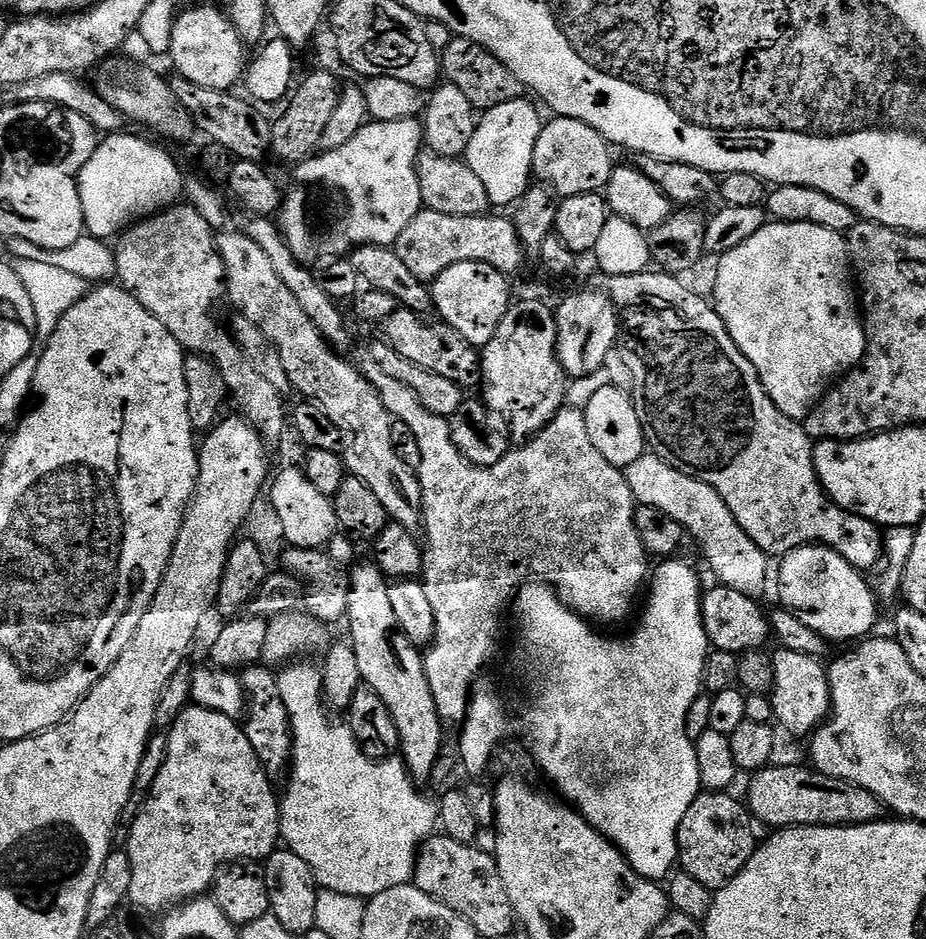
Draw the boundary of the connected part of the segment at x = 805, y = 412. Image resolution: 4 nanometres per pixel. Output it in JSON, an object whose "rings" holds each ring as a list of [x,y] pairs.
{"rings":[[[769,222],[754,238],[746,238],[742,246],[719,257],[717,264],[714,307],[730,338],[758,370],[774,406],[791,420],[804,421],[837,378],[861,367],[868,351],[858,288],[850,275],[847,239],[813,224]]]}

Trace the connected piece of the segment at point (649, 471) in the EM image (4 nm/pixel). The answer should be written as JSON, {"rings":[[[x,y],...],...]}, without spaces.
{"rings":[[[650,450],[645,451],[644,455],[640,456],[636,462],[630,462],[630,466],[623,469],[623,473],[637,505],[645,504],[654,506],[654,510],[662,510],[662,514],[670,517],[674,523],[680,525],[687,535],[689,532],[700,543],[700,548],[704,551],[704,556],[708,559],[713,574],[720,579],[717,581],[723,587],[733,588],[753,598],[759,597],[759,592],[768,584],[770,557],[753,542],[750,534],[746,534],[746,530],[742,530],[742,526],[738,526],[734,514],[730,514],[730,506],[726,506],[726,502],[722,502],[722,494],[718,494],[718,490],[714,490],[714,486],[706,486],[706,482],[674,470],[674,466],[670,466]]]}

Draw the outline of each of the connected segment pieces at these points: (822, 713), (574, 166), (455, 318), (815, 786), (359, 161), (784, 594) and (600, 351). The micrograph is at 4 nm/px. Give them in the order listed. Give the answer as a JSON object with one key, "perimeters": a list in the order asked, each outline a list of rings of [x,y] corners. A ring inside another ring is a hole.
{"perimeters":[[[[780,648],[772,656],[774,662],[774,686],[770,693],[775,723],[792,736],[811,737],[828,719],[832,711],[832,691],[828,681],[828,669],[815,656],[794,654],[794,650]]],[[[556,116],[541,127],[538,142],[534,142],[532,175],[560,198],[591,192],[603,193],[614,167],[611,151],[613,149],[608,141],[598,134],[598,130],[594,130],[594,126],[586,126],[586,122],[578,122],[569,116]]],[[[458,262],[458,266],[450,266],[450,270],[442,270],[436,280],[431,281],[432,306],[437,316],[443,323],[448,324],[466,342],[474,347],[483,349],[484,345],[494,338],[498,330],[498,322],[506,314],[508,305],[513,303],[514,295],[508,289],[509,277],[497,270],[494,266],[474,262]]],[[[784,764],[781,768],[761,768],[751,777],[746,807],[757,821],[769,824],[769,829],[782,828],[839,828],[853,824],[874,824],[882,816],[880,799],[854,782],[830,778],[815,767],[799,768]]],[[[419,119],[372,120],[365,123],[344,146],[321,151],[321,156],[309,155],[307,160],[295,165],[296,181],[286,188],[278,211],[280,233],[294,258],[305,266],[312,266],[315,260],[347,257],[361,244],[395,245],[402,230],[406,230],[422,210],[416,161],[422,154],[423,144],[424,126]]],[[[807,544],[787,552],[780,564],[780,600],[787,611],[794,613],[810,630],[814,630],[826,642],[832,640],[852,640],[859,642],[869,635],[876,624],[876,604],[878,597],[873,585],[864,581],[865,573],[850,566],[842,554],[825,548],[823,544]]],[[[603,291],[576,292],[561,302],[556,314],[556,353],[560,365],[564,367],[564,375],[577,378],[592,375],[603,368],[606,354],[617,347],[616,335],[622,332],[622,320],[618,309],[611,298]]]]}

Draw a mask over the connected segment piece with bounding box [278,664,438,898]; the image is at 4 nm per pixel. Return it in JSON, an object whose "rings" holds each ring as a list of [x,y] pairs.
{"rings":[[[317,665],[292,667],[296,666],[285,667],[279,673],[278,682],[282,702],[286,702],[292,719],[292,766],[288,789],[280,800],[280,835],[287,851],[298,854],[310,866],[321,889],[336,894],[371,898],[382,890],[409,883],[420,845],[437,831],[437,801],[416,789],[417,781],[408,773],[403,759],[372,760],[354,738],[352,725],[331,716],[324,699],[324,673]]]}

